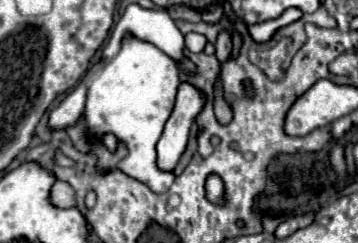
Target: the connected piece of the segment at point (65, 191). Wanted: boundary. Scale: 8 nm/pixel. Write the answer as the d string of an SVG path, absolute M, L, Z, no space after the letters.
M56 181L50 189L50 203L60 209L74 207L74 189L64 181Z

